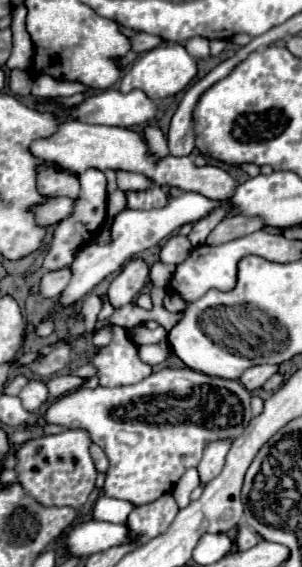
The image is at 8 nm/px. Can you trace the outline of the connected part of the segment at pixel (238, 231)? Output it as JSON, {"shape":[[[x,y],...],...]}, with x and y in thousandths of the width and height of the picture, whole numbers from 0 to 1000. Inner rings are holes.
{"shape":[[[762,376],[762,379],[748,379],[748,386],[735,386],[735,393],[722,393],[722,400],[709,400],[709,407],[689,414],[682,429],[735,432],[768,422],[841,411],[868,400],[874,400],[874,390],[861,383],[808,383],[795,376]]]}

